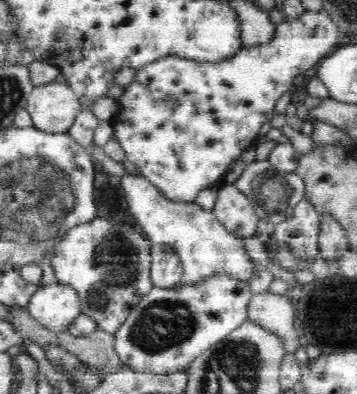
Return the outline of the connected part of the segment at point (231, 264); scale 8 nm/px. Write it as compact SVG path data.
M128 172L119 182L128 201L130 214L136 220L142 235L152 245L170 248L180 259L183 278L178 288L198 287L214 276L226 276L226 279L234 280L234 283L250 287L264 270L262 265L254 262L254 258L250 256L245 241L230 234L215 219L212 212L201 209L197 204L193 208L171 205L171 201L166 200L140 173Z

